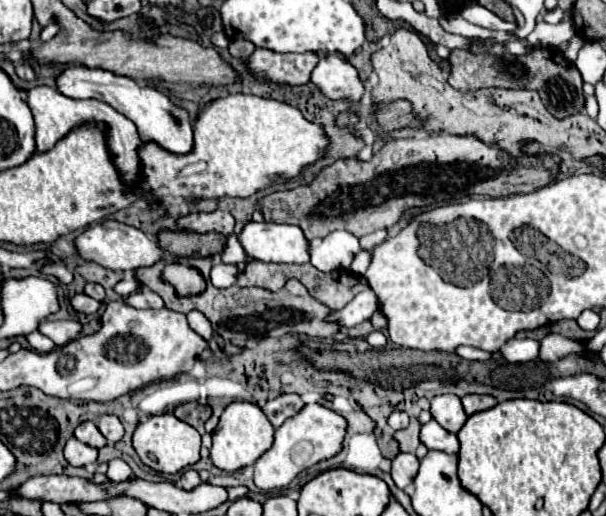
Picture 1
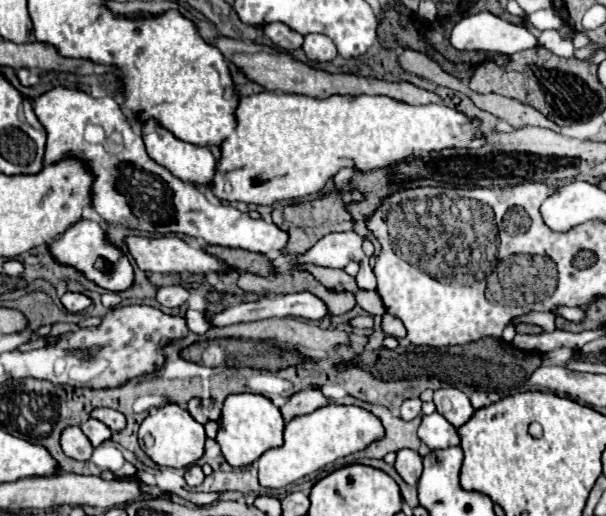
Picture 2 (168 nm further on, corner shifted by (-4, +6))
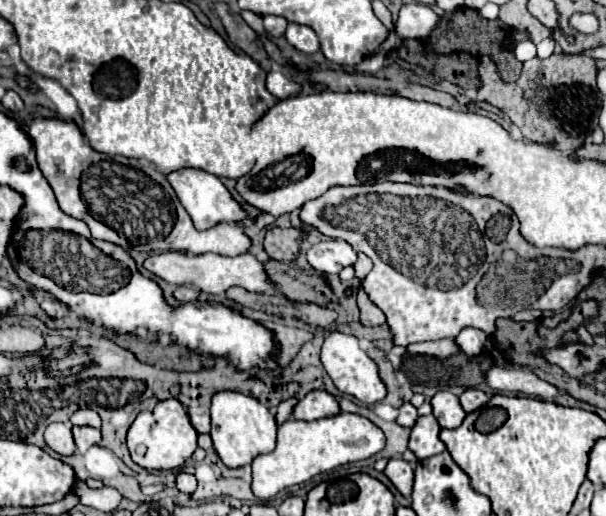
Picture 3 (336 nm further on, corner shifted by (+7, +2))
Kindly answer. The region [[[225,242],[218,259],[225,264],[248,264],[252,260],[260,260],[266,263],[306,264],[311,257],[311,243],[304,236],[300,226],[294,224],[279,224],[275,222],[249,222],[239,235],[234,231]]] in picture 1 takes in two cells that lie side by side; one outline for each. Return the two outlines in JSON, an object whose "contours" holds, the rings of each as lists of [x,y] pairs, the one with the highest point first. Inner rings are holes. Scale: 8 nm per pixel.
{"contours":[[[[249,222],[237,235],[246,254],[266,263],[306,264],[311,243],[300,226],[275,222]]],[[[234,231],[226,240],[223,250],[218,255],[218,259],[220,261],[225,264],[235,264],[237,266],[243,263],[248,264],[248,262],[252,262],[252,260],[254,260],[254,258],[251,258],[251,256],[246,254]]]]}

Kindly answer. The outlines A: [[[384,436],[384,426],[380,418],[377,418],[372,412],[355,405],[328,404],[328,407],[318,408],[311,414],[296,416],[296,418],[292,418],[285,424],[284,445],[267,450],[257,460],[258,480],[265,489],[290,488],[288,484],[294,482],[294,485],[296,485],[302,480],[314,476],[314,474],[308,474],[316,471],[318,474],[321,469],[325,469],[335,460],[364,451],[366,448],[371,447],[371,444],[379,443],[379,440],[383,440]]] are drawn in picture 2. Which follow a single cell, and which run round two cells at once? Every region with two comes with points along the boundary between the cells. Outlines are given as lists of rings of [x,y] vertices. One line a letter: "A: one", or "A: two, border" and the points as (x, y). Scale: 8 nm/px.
A: one

